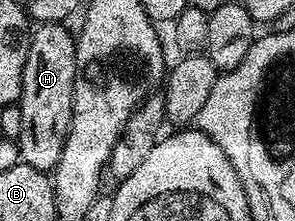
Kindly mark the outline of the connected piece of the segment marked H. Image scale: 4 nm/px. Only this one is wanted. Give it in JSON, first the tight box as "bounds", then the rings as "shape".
{"bounds":[18,22,76,172],"shape":[[[42,22],[31,34],[29,55],[26,56],[25,70],[22,72],[22,95],[18,101],[21,111],[21,133],[18,139],[20,160],[43,172],[54,170],[59,162],[64,141],[72,121],[72,101],[76,81],[76,45],[74,34],[62,22]]]}

